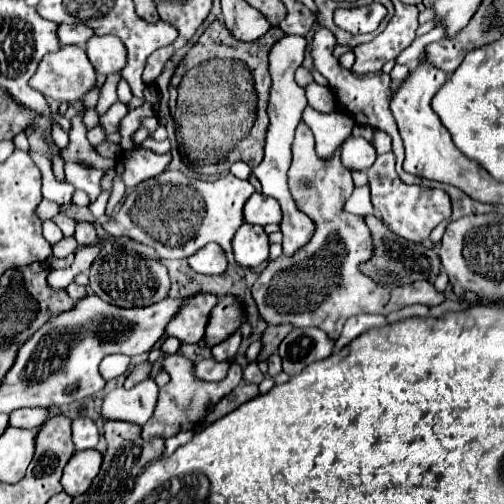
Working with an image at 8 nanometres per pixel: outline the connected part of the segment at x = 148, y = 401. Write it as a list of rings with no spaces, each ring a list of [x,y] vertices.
[[[147,378],[135,388],[115,388],[107,394],[103,402],[103,418],[107,420],[129,420],[133,424],[145,424],[157,404],[157,384]]]

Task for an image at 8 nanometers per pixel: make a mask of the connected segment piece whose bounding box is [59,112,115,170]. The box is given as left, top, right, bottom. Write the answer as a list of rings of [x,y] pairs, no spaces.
[[[79,112],[79,114],[71,120],[73,128],[71,128],[71,132],[69,132],[69,146],[59,152],[61,158],[63,158],[65,162],[85,162],[85,164],[89,164],[91,168],[103,168],[103,170],[115,166],[115,160],[103,158],[103,156],[99,156],[99,154],[93,150],[93,146],[89,144],[87,136],[85,136],[87,130],[85,130],[85,126],[83,126],[83,122],[81,122],[81,116],[83,116],[83,112]]]

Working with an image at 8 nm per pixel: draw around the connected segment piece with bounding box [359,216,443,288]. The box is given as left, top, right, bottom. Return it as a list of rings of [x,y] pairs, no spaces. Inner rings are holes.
[[[365,216],[363,220],[369,226],[371,238],[373,238],[373,256],[371,256],[371,260],[367,260],[359,266],[359,270],[365,276],[369,276],[375,284],[389,286],[389,288],[391,286],[407,286],[415,280],[427,280],[431,284],[435,282],[435,278],[441,274],[443,268],[441,268],[441,260],[433,248],[425,248],[423,244],[403,240],[401,236],[391,232],[383,224],[383,220],[377,216]]]

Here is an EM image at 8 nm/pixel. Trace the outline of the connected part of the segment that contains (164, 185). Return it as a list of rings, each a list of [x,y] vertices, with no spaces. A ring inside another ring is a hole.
[[[163,172],[153,180],[145,180],[127,194],[121,210],[103,228],[111,236],[127,236],[139,244],[157,250],[159,258],[189,258],[209,242],[217,242],[225,252],[230,265],[235,265],[232,252],[233,234],[243,224],[243,204],[255,188],[249,180],[233,174],[221,176],[213,182],[185,176],[183,172]],[[201,200],[205,212],[201,212]]]

